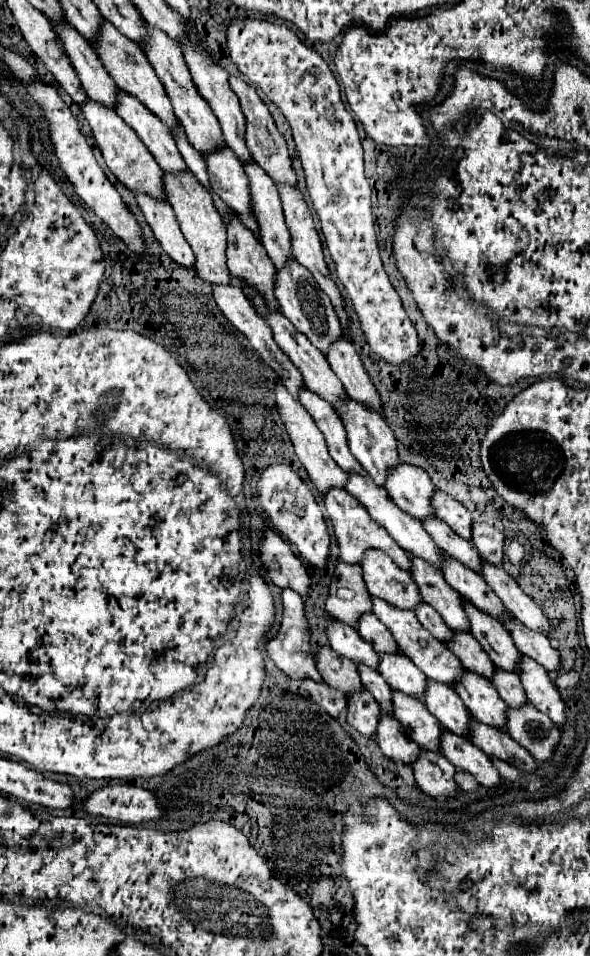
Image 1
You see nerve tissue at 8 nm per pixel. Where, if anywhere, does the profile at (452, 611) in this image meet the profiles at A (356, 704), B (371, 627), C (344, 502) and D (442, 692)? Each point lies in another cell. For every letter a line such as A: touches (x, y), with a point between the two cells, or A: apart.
A: apart
B: apart
C: touches (408, 560)
D: apart

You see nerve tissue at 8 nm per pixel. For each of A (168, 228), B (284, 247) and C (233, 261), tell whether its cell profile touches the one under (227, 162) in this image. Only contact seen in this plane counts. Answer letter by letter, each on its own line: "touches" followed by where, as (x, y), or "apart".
A: apart
B: touches (250, 196)
C: touches (243, 223)

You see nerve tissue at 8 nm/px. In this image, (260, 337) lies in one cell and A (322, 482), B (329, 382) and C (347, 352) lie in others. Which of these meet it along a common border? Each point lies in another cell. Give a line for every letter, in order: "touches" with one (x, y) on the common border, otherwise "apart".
A: touches (287, 388)
B: touches (283, 350)
C: apart

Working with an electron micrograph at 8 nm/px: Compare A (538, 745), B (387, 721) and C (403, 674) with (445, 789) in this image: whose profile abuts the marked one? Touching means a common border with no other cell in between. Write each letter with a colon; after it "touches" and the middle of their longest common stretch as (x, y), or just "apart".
A: apart
B: touches (416, 757)
C: apart

